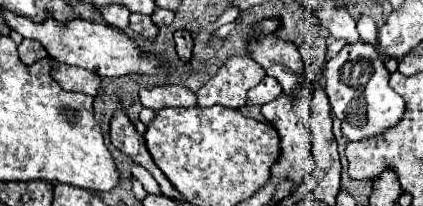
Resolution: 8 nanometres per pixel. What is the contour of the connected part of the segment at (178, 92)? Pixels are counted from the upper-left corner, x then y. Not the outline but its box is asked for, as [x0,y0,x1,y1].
[141,86,197,110]

